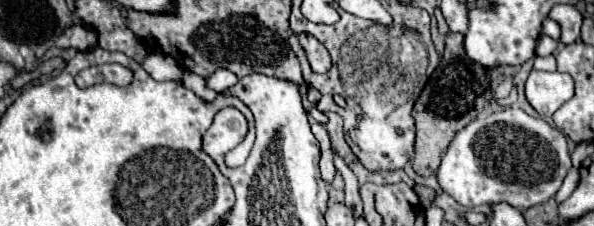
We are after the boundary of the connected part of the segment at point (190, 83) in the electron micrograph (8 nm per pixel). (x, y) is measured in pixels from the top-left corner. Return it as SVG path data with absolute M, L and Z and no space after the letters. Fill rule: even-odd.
M184 70L182 84L184 84L186 88L190 88L192 92L196 92L196 94L198 94L202 100L206 100L206 102L210 102L210 100L216 96L216 92L206 86L206 78L204 78L204 76L198 76L198 74L190 72L190 70Z

